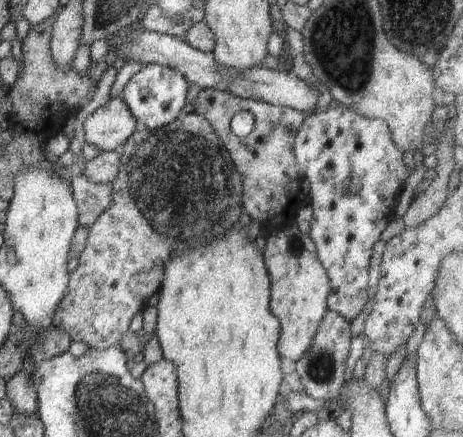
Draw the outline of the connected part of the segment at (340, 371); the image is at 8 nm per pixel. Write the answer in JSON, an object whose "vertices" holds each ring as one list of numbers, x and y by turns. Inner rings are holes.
{"vertices":[[328,309,312,337,312,344,295,362,295,371,298,373,305,392,312,398,320,399,322,403,332,401,340,392,344,381,350,348,350,322,337,312]]}

